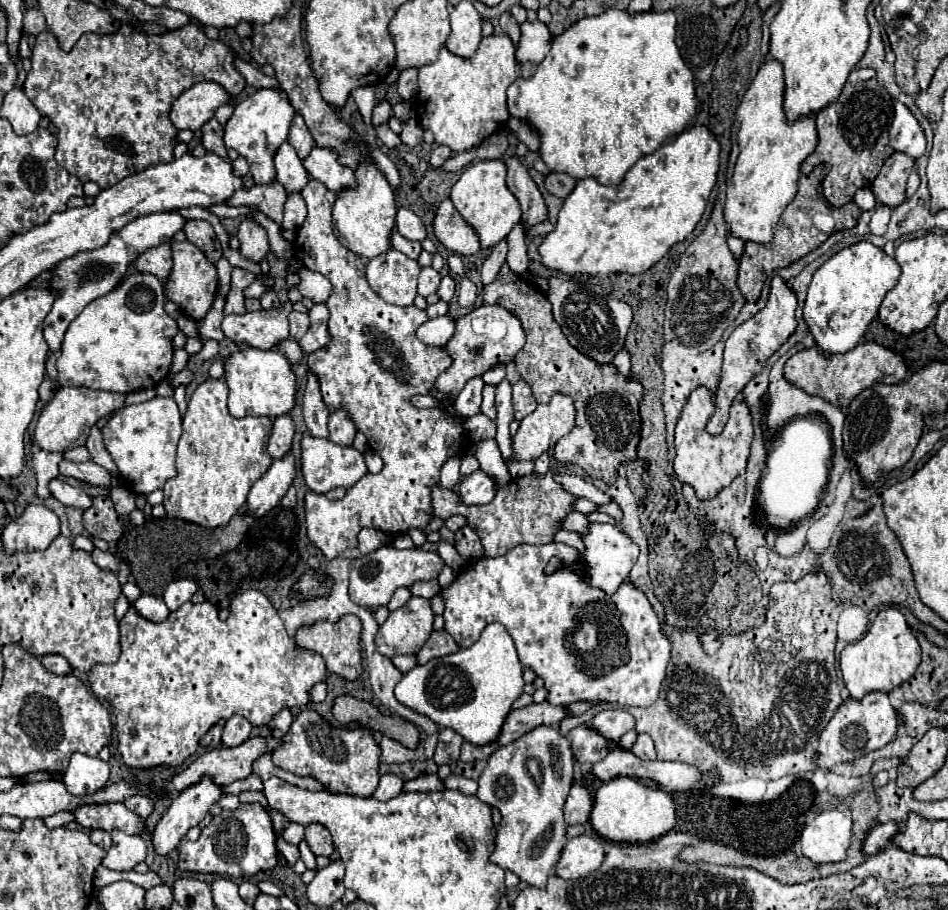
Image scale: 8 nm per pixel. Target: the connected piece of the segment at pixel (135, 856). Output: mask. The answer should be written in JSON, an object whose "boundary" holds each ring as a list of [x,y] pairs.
{"boundary":[[[112,831],[112,847],[108,849],[102,865],[114,871],[130,871],[134,865],[146,859],[146,841],[142,835],[128,835],[124,831]]]}

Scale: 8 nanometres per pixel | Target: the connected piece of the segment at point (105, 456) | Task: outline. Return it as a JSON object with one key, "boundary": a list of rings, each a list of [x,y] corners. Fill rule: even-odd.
{"boundary":[[[96,425],[90,429],[86,449],[88,449],[94,463],[102,465],[104,469],[108,469],[112,473],[112,487],[116,487],[118,485],[118,469],[114,469],[114,461],[112,461],[110,453],[106,453],[104,443],[102,443],[102,433],[100,433],[100,429]]]}

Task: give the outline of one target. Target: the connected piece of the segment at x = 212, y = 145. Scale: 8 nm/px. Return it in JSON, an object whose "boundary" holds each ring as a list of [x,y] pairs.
{"boundary":[[[210,119],[202,127],[202,145],[206,147],[206,151],[216,153],[218,157],[222,157],[222,159],[228,161],[228,153],[226,153],[222,137],[224,137],[224,127],[216,119]]]}

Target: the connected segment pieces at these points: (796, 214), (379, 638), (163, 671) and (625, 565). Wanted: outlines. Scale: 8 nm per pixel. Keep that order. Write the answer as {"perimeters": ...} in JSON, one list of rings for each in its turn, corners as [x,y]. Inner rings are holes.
{"perimeters":[[[[816,167],[808,175],[800,175],[800,179],[798,179],[798,193],[796,193],[794,201],[780,215],[780,221],[778,221],[776,231],[774,231],[774,239],[770,243],[766,243],[766,245],[746,243],[746,249],[744,249],[746,253],[740,259],[740,271],[738,271],[738,287],[742,291],[742,295],[746,297],[746,301],[758,301],[762,285],[766,281],[766,275],[770,275],[776,269],[792,265],[794,261],[802,259],[810,251],[818,249],[828,239],[828,235],[818,231],[814,227],[814,223],[812,223],[814,209],[824,209],[820,181],[822,181],[822,167]]],[[[410,597],[410,601],[390,611],[388,619],[380,625],[376,635],[376,649],[386,655],[414,655],[430,637],[434,613],[430,601],[422,597]]],[[[246,591],[230,603],[230,617],[220,621],[210,601],[184,603],[162,623],[142,619],[134,609],[122,617],[120,657],[114,665],[94,665],[88,671],[92,691],[106,699],[116,715],[118,751],[122,761],[134,769],[152,769],[158,765],[178,767],[198,749],[198,741],[220,719],[228,721],[234,713],[246,717],[252,725],[268,725],[282,709],[304,707],[310,703],[310,689],[324,681],[328,671],[322,657],[314,651],[296,647],[288,637],[284,623],[268,597],[260,591]]],[[[588,523],[588,531],[580,533],[580,539],[584,541],[584,551],[578,563],[588,575],[590,585],[612,595],[618,589],[618,585],[628,579],[628,573],[638,559],[638,545],[616,525],[604,525],[604,523]]]]}

